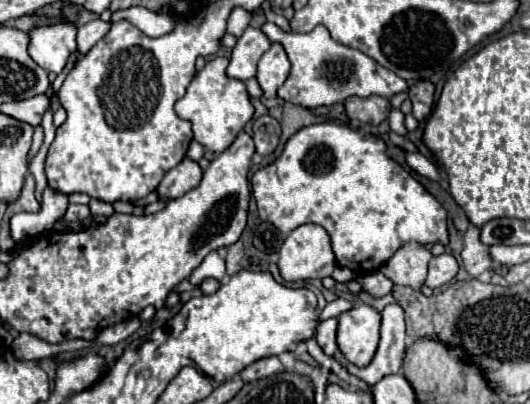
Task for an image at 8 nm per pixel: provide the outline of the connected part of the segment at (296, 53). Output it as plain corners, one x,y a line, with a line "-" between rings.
266,21
262,27
262,33
272,41
280,43
292,63
290,75
280,87
280,97
284,101
290,101
294,105
302,107
320,107
320,105
334,105
344,101
350,95
358,97
370,97
370,95
380,95
380,97
392,97
396,93
408,91
408,85
404,83
402,77
394,75
390,69
382,67
368,55
364,55
358,49
344,47
336,43
326,27
318,25
308,33
294,33
294,31
282,31
274,23

